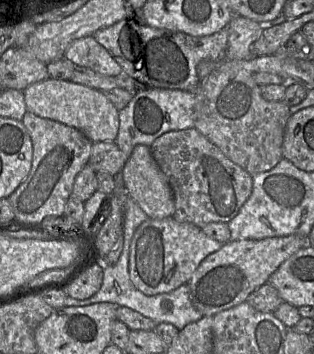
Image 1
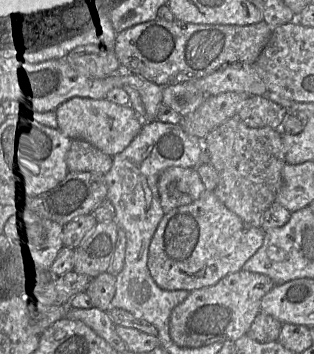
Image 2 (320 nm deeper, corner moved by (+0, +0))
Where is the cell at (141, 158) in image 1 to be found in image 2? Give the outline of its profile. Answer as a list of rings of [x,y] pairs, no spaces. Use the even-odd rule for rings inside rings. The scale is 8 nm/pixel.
[[[169,167],[158,179],[158,192],[164,212],[197,200],[206,188],[193,167]]]

